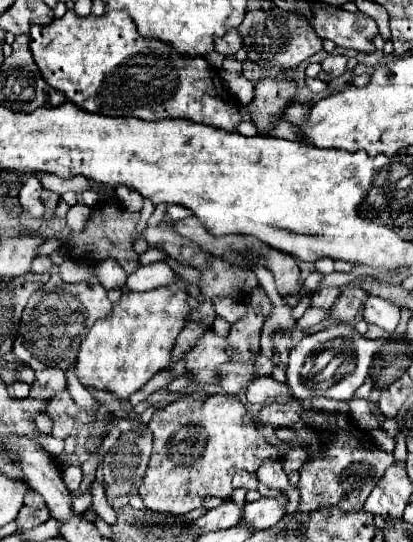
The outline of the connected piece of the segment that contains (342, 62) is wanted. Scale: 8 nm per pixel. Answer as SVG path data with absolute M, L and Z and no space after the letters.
M329 55L323 63L321 63L323 71L329 73L331 77L341 77L347 71L347 57L345 55Z

